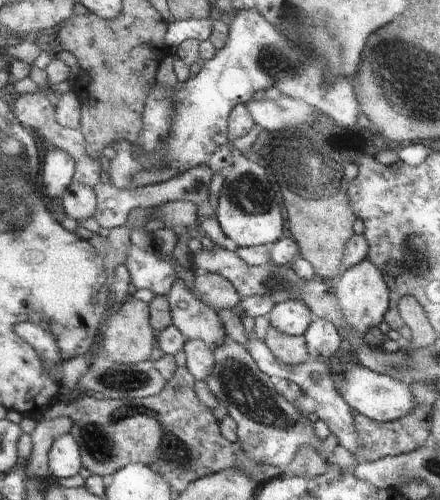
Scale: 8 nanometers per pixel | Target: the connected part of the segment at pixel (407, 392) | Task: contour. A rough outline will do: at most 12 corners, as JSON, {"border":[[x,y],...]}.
{"border":[[357,362],[338,392],[355,413],[390,422],[420,405],[416,390]]}

